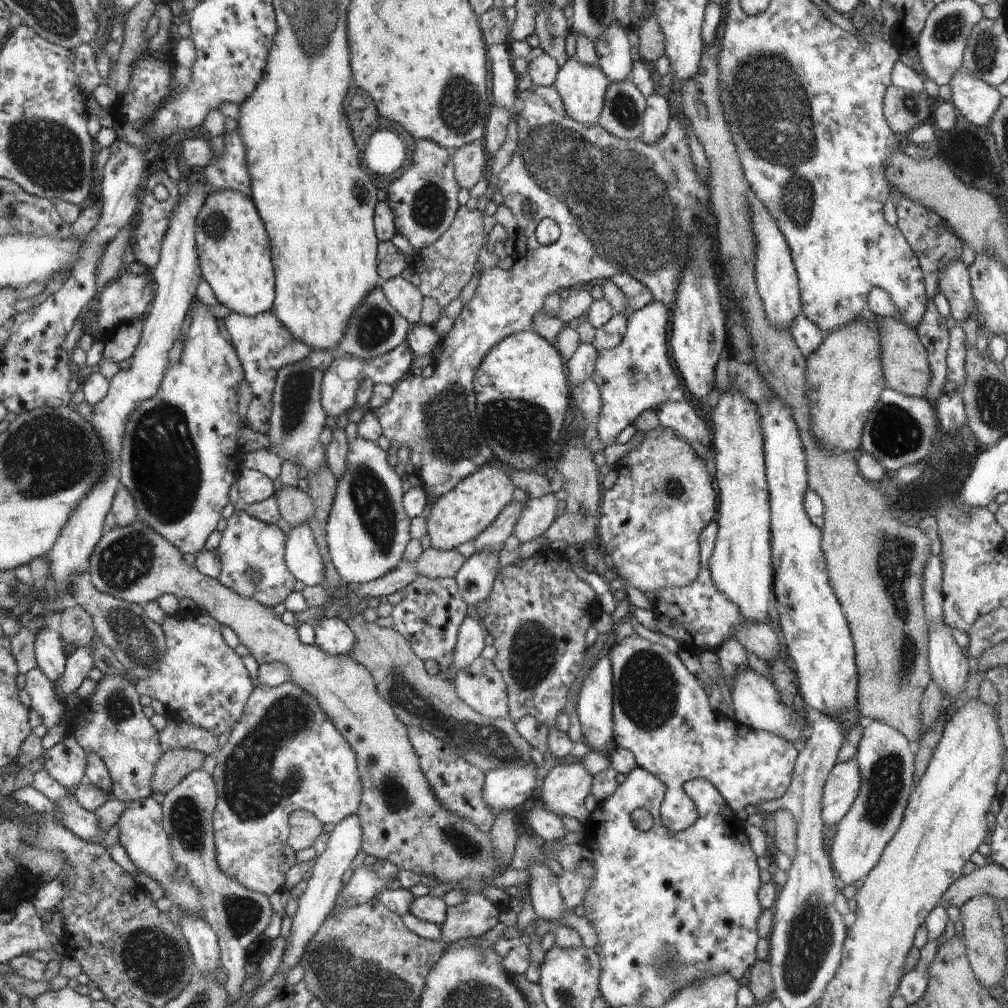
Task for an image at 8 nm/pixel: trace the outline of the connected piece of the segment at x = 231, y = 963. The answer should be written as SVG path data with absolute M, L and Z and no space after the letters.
M203 768L192 771L165 794L161 803L162 824L170 837L173 860L177 862L178 867L186 870L186 875L200 889L204 907L203 918L216 933L220 966L228 972L225 990L233 999L239 1000L239 992L247 975L244 970L247 951L268 928L274 912L266 895L244 888L218 868L213 833L213 812L216 805L217 790L212 775L206 773Z

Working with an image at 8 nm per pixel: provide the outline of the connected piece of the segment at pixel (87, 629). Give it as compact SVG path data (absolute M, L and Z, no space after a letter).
M81 606L68 607L60 613L59 637L64 645L72 644L76 649L91 644L95 634L90 614Z

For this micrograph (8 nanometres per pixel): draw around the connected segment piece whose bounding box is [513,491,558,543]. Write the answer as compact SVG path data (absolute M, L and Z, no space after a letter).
M552 491L540 498L530 499L517 520L513 534L521 543L543 537L556 516L558 501Z

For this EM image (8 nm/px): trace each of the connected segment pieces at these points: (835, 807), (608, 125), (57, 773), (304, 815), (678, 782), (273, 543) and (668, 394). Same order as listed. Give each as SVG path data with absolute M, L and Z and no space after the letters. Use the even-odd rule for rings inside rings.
M855 758L832 767L823 788L822 817L825 824L837 825L846 816L860 787L860 767Z
M631 78L611 82L597 123L619 139L640 139L643 114L647 107L646 99Z
M69 734L44 752L41 770L46 770L58 784L69 789L85 775L86 752Z
M299 810L291 812L289 820L288 848L304 850L313 846L314 841L322 834L322 823L310 811Z
M633 634L612 646L608 656L613 672L614 740L618 747L632 751L638 767L658 777L658 780L667 786L667 793L660 804L660 820L668 831L685 831L697 820L696 805L683 789L686 781L704 779L713 784L734 811L736 819L744 823L749 816L746 806L758 806L762 800L780 798L786 792L800 748L778 733L768 730L755 731L713 711L702 684L696 675L684 667L677 653Z
M234 511L227 520L227 527L222 532L222 538L217 548L217 557L221 562L218 582L240 596L257 600L267 607L274 608L274 606L282 604L294 591L296 581L284 560L286 539L287 535L277 525L266 524L247 515L244 511ZM246 570L262 574L260 582L252 582L246 576Z
M653 300L644 308L628 314L627 329L622 342L613 349L597 351L591 379L598 386L602 408L597 431L605 448L644 410L665 403L679 401L686 396L669 346L670 310L660 301Z

